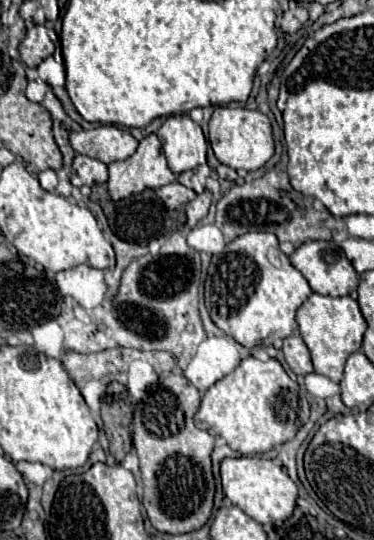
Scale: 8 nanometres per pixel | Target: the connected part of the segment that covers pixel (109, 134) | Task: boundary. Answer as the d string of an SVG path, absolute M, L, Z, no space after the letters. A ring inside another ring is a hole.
M98 126L94 130L70 132L70 144L78 154L110 164L132 156L138 146L138 140L124 128Z

